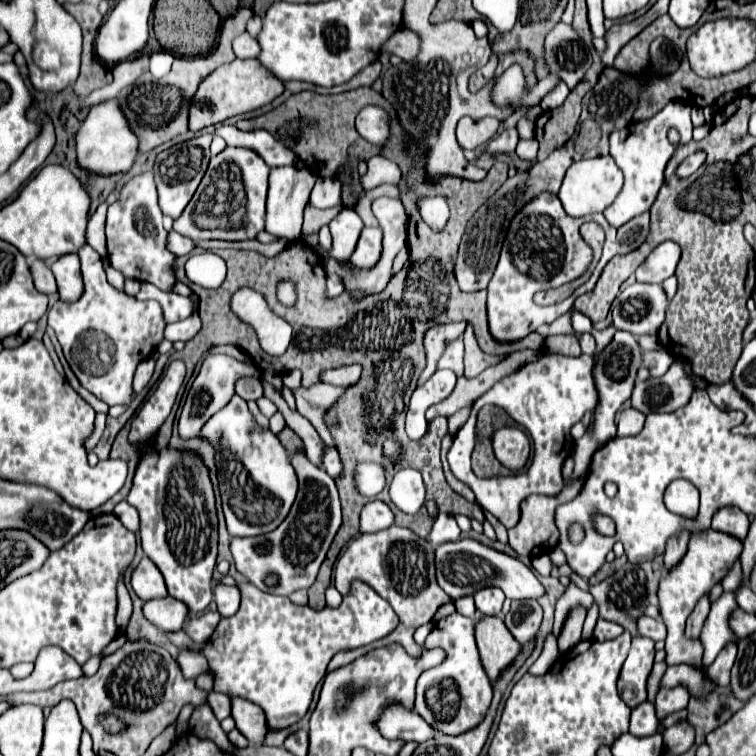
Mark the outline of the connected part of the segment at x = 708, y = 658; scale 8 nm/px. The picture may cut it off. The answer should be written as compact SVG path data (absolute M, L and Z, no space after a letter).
M736 594L720 596L712 604L710 614L708 614L704 628L702 628L702 634L700 634L700 642L704 646L704 658L702 658L704 666L710 666L728 644L738 642L738 636L730 628L730 616L736 608L738 608Z

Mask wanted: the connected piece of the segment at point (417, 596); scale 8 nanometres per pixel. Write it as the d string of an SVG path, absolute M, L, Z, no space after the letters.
M390 526L386 530L374 532L374 534L360 534L358 538L354 538L346 550L340 554L338 566L336 566L336 578L334 578L334 586L336 590L346 596L350 592L350 586L354 580L360 580L364 584L368 584L372 590L376 590L384 600L390 602L390 606L396 610L400 624L396 626L396 630L392 630L388 636L362 646L362 648L354 648L354 650L344 650L338 652L328 670L334 670L338 666L346 666L352 660L364 656L366 652L386 646L390 642L400 642L406 652L412 658L420 658L422 656L422 646L414 642L414 632L418 626L428 624L436 610L448 602L454 602L440 586L436 580L436 564L434 564L434 552L436 548L430 544L430 540L420 538L418 534L414 534L410 528L402 528L402 526Z

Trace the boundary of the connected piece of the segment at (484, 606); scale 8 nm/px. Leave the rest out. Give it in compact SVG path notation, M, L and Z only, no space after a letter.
M482 588L474 594L474 600L482 616L502 616L504 592L500 588Z

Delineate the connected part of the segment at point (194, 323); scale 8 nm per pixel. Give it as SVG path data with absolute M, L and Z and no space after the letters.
M190 316L190 318L180 320L176 324L168 324L166 326L166 340L188 342L188 340L192 340L200 332L200 328L202 328L200 316Z

